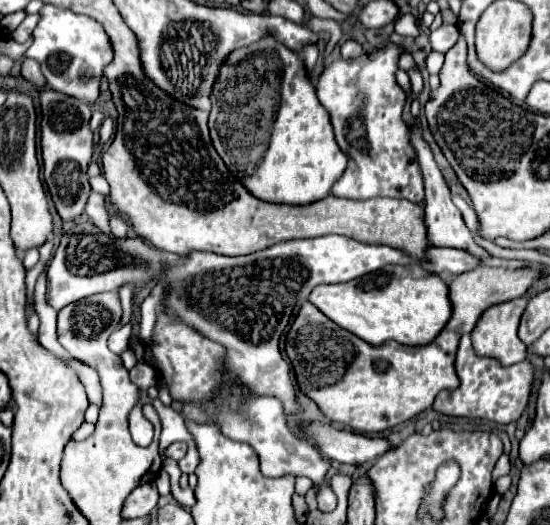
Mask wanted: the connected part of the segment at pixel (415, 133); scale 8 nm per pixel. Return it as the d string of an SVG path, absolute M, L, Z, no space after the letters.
M417 122L413 126L409 126L409 140L411 140L411 146L413 146L417 158L419 158L419 166L421 166L421 174L423 174L423 184L425 184L425 224L427 224L427 230L429 230L427 232L429 234L429 242L433 246L463 248L463 250L471 250L473 254L479 252L479 256L483 256L485 258L485 264L489 264L489 266L507 266L507 268L523 268L523 266L529 266L531 262L495 258L495 256L491 256L489 252L485 252L483 248L479 248L473 242L469 230L467 230L467 226L465 226L465 222L461 218L461 212L457 210L457 206L451 200L451 190L449 190L449 186L447 186L447 182L445 182L445 178L443 178L443 174L441 174L441 170L439 170L439 166L437 166L437 162L433 158L433 152L431 152L429 144L421 136L421 128L419 128Z

